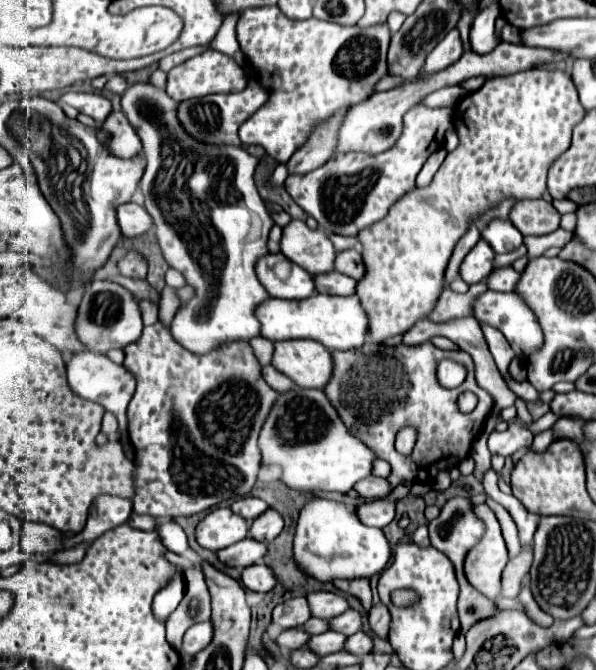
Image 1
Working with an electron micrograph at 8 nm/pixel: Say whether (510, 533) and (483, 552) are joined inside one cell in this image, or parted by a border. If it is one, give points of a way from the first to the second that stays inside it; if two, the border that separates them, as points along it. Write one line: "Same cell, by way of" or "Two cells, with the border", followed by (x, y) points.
Two cells, with the border (486, 503), (494, 511), (500, 522), (502, 535), (504, 536), (508, 551)

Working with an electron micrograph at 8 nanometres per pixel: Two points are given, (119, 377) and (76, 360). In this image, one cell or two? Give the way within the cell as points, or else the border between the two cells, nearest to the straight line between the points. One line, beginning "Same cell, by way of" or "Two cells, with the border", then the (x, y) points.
Same cell, by way of (98, 361)

